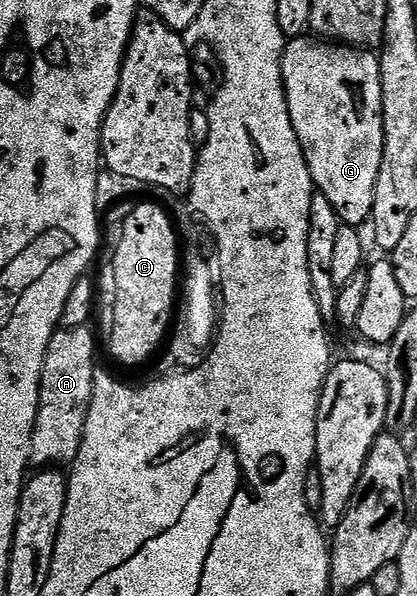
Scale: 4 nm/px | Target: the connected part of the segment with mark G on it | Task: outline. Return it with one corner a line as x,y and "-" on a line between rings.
305,34
285,43
280,69
290,122
298,134
315,191
330,198
343,223
367,225
384,149
379,55

